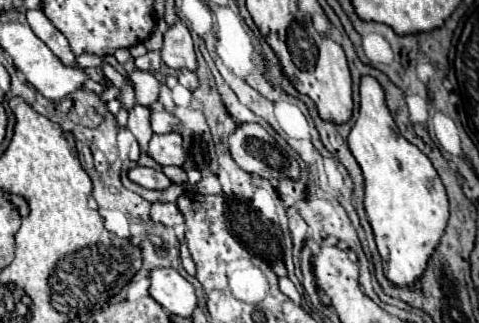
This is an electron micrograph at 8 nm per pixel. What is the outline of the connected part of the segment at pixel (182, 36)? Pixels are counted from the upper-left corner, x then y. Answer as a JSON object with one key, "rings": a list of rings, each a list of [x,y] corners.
{"rings":[[[177,21],[165,31],[163,47],[159,49],[159,53],[163,63],[169,65],[171,69],[183,69],[183,67],[187,67],[189,71],[197,69],[193,39],[183,21]]]}

